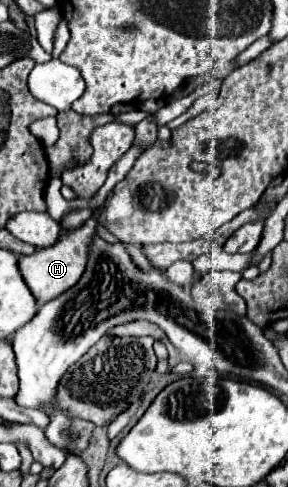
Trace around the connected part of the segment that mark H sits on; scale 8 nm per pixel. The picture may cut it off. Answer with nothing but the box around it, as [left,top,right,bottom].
[18,209,102,304]

